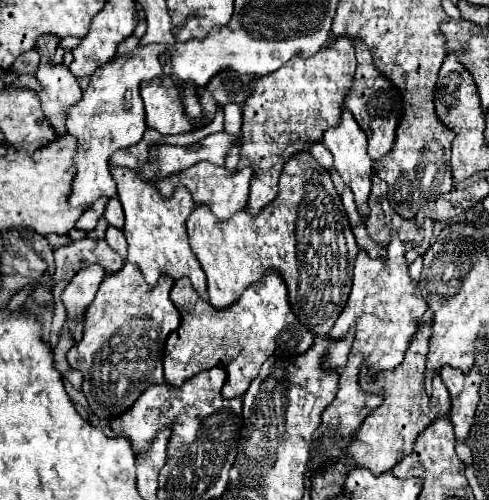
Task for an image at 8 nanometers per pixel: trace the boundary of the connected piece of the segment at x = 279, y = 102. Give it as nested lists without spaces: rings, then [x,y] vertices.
[[[336,37],[328,45],[324,45],[316,55],[302,57],[296,55],[284,67],[270,75],[254,77],[250,83],[250,95],[242,109],[242,141],[240,141],[240,163],[238,167],[252,167],[252,183],[250,183],[250,199],[248,211],[258,213],[266,203],[270,203],[278,193],[278,175],[282,171],[288,155],[294,155],[308,147],[308,143],[322,137],[326,127],[332,127],[340,119],[340,111],[344,107],[344,95],[350,89],[350,79],[356,71],[354,43],[350,37]]]

